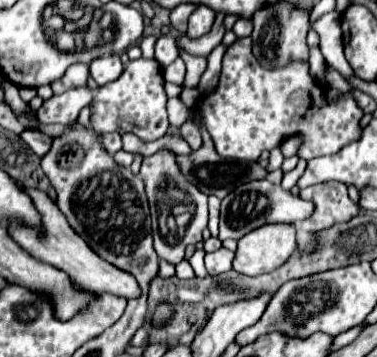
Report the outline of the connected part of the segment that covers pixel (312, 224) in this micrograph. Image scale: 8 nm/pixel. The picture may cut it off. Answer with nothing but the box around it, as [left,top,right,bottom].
[300,182,360,232]

